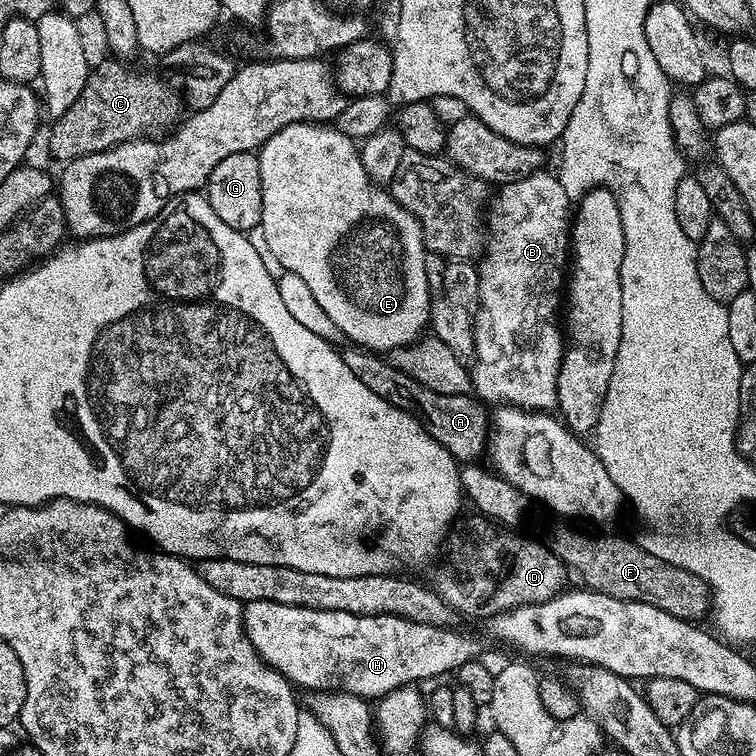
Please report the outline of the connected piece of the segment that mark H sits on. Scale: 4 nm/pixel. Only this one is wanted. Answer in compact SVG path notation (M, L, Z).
M265 600L247 601L242 611L244 633L250 638L256 653L300 690L349 692L351 696L379 698L399 688L419 685L419 680L455 673L467 660L475 660L481 655L479 642L470 633L459 632L456 626L443 628L398 616L359 616Z

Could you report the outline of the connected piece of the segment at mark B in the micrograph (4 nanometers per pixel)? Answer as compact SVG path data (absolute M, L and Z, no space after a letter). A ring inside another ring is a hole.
M539 170L501 183L487 205L486 247L482 253L484 261L478 264L480 291L472 330L474 359L470 364L472 387L481 401L492 406L512 405L537 412L557 407L556 383L566 347L562 331L562 293L570 264L574 219L573 201L569 200L559 175L552 173L551 176L546 171Z

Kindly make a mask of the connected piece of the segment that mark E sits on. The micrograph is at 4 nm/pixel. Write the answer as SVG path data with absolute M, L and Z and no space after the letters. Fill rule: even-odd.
M303 122L290 124L278 130L258 149L260 158L260 177L262 178L262 218L259 231L264 232L263 247L272 251L272 256L281 264L283 271L293 271L306 282L318 305L325 310L327 317L338 326L343 337L349 338L355 345L377 354L388 354L388 351L399 350L421 339L423 328L430 324L430 313L433 311L432 296L434 300L434 288L428 285L430 281L430 256L426 251L424 242L424 228L399 202L393 198L391 191L373 184L366 174L362 164L360 149L357 141L345 132L328 122Z

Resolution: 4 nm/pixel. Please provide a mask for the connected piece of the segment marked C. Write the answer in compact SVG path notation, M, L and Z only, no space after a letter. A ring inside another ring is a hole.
M107 58L93 67L77 101L61 117L51 121L48 148L63 162L101 152L127 140L156 138L181 123L182 96L160 76L131 68L120 58Z

